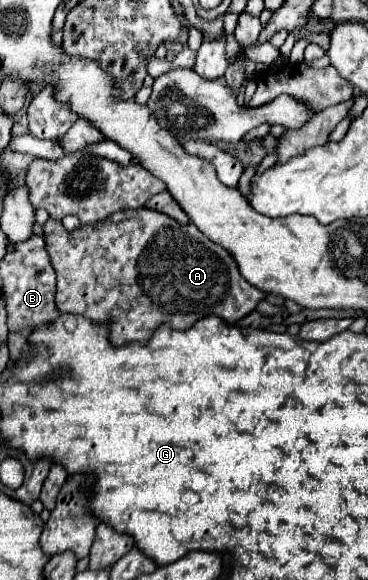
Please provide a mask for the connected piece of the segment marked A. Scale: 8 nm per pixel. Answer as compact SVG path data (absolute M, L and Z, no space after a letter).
M147 207L119 211L101 223L83 225L73 231L67 231L57 219L49 219L43 225L43 231L47 253L57 273L57 309L61 313L85 315L91 321L111 319L113 345L125 345L133 341L147 343L153 331L163 323L169 323L175 329L185 329L209 315L217 315L227 323L237 323L267 297L267 293L243 279L231 255L227 273L227 251L207 239L193 223L181 225Z

